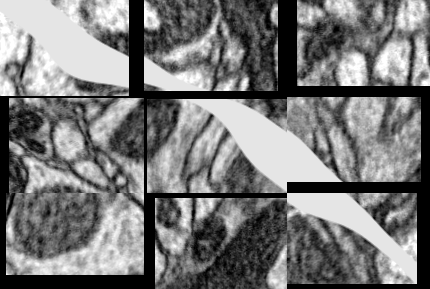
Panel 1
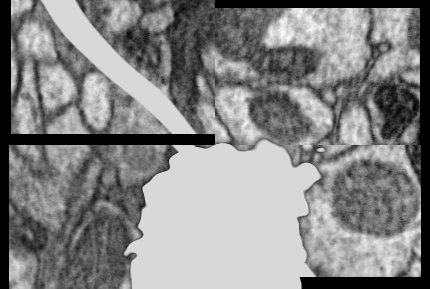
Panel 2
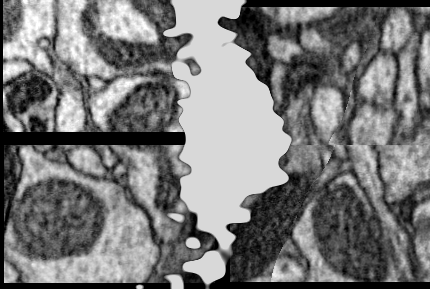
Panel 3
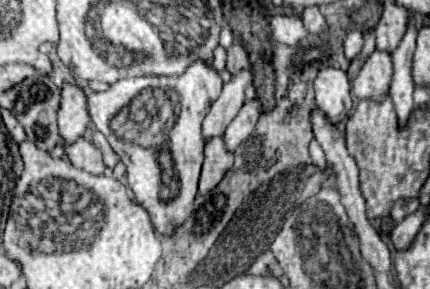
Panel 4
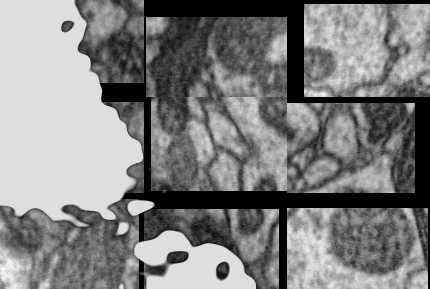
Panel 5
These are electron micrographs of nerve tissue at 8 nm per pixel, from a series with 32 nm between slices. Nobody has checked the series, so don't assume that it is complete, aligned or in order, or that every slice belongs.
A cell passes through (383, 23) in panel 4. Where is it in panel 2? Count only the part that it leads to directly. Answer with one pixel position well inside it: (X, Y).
(35, 40)

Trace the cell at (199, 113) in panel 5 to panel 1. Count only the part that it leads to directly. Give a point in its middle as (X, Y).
(245, 85)

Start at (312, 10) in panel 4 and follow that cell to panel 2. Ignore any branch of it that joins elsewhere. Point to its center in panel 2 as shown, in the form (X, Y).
(118, 12)

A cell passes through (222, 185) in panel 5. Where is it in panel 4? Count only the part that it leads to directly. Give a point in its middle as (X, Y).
(218, 161)

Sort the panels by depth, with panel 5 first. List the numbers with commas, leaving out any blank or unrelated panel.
5, 2, 1, 3, 4

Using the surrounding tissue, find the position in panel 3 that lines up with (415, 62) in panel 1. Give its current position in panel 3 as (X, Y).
(400, 85)

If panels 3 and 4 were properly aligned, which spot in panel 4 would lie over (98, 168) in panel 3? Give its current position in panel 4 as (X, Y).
(99, 166)

